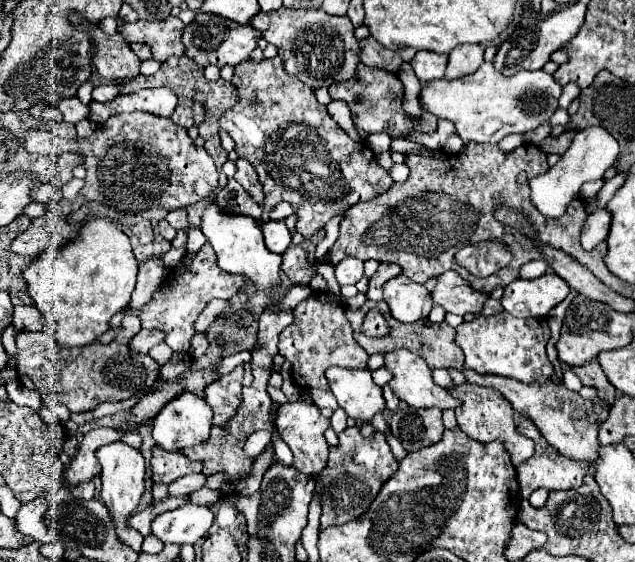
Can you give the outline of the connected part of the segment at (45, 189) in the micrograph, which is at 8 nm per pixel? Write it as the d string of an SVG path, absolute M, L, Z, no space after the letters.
M40 183L40 185L36 185L36 187L32 189L30 195L32 195L32 199L38 201L38 203L48 203L48 201L52 201L54 197L60 195L60 189L54 187L52 183Z

